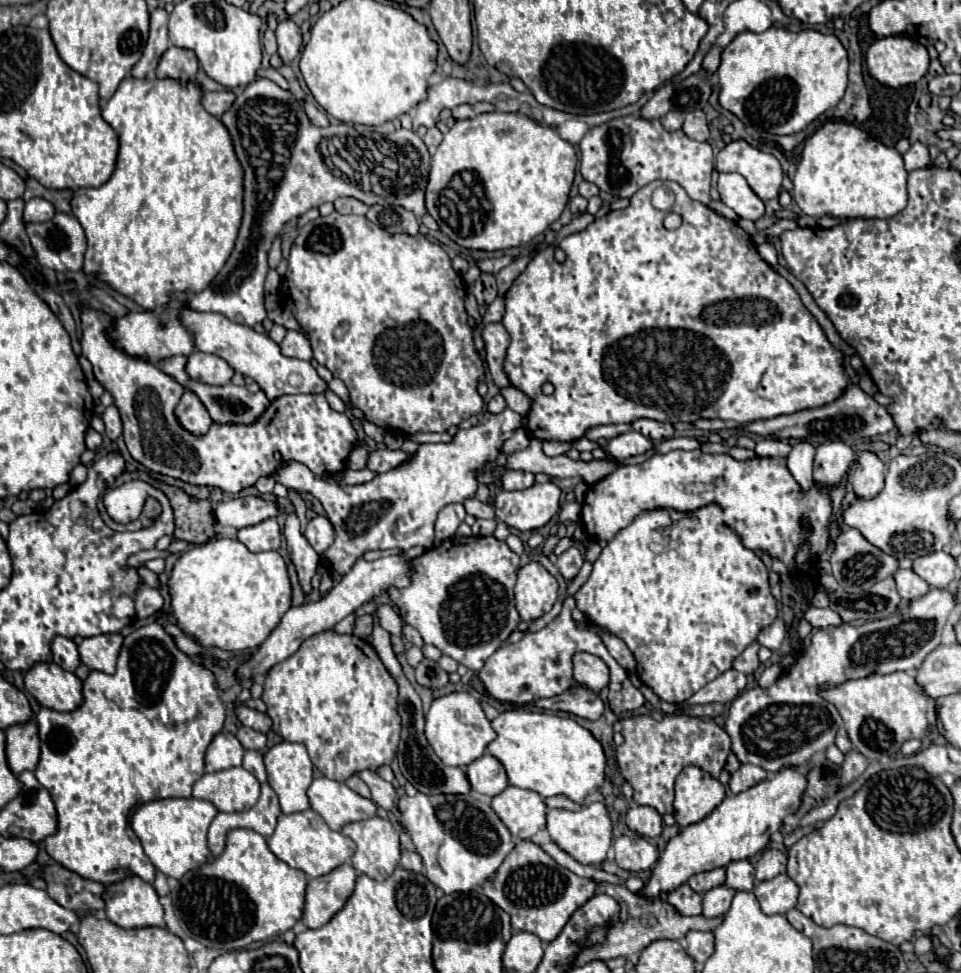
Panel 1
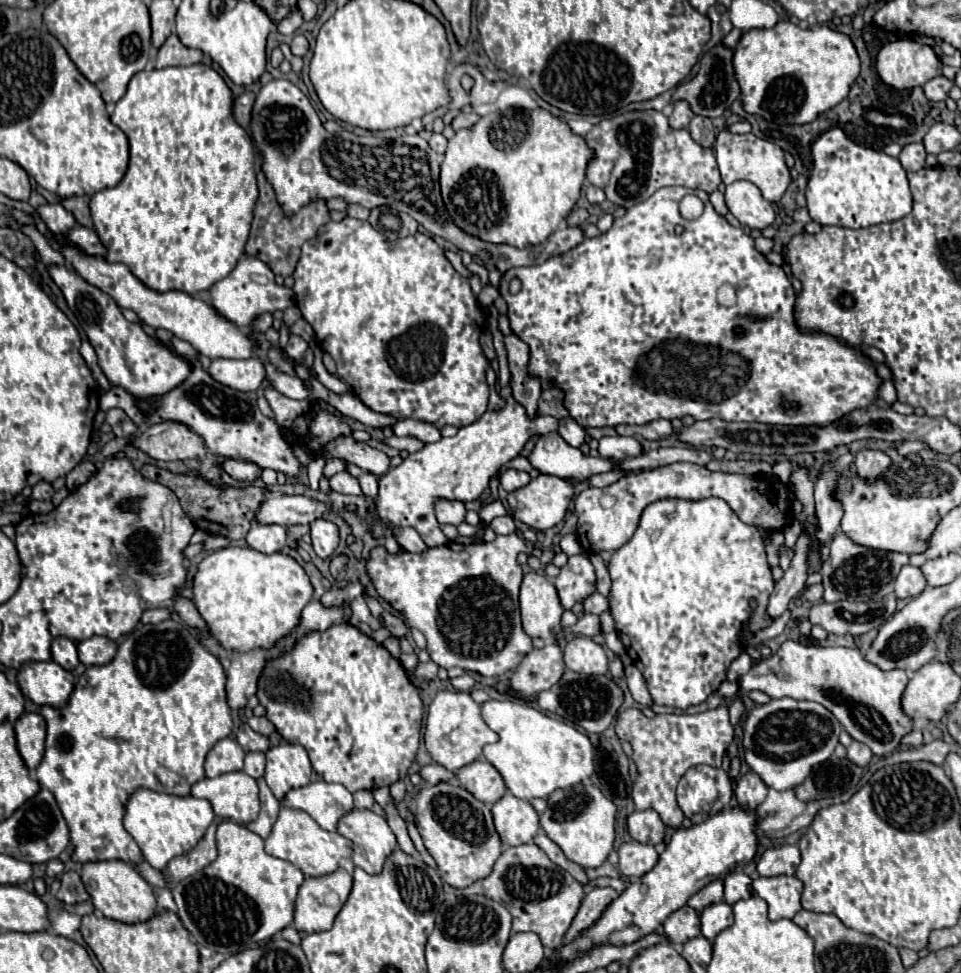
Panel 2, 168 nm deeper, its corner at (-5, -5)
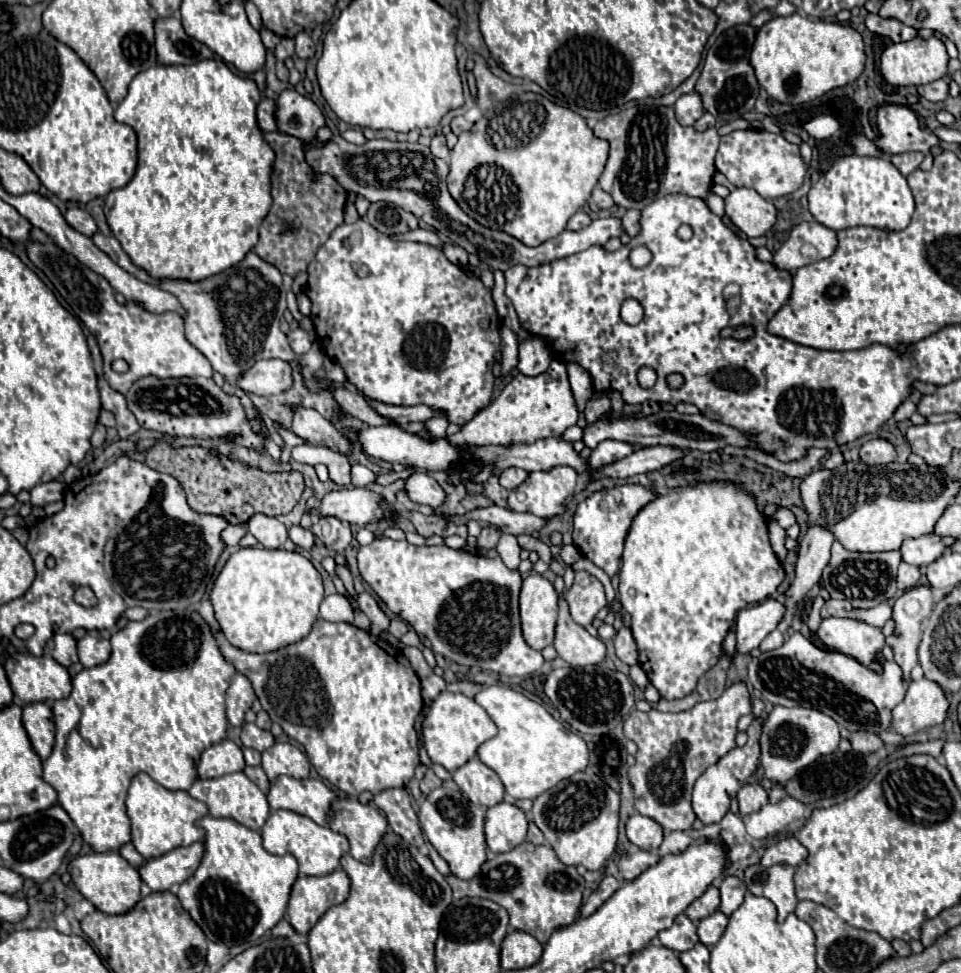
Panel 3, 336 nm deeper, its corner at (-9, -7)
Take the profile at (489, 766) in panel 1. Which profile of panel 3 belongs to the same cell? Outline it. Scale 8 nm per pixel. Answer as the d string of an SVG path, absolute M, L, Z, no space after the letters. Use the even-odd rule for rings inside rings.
M479 758L469 760L461 768L453 772L453 780L459 786L461 792L467 794L467 798L481 806L495 806L501 800L505 800L505 786L499 780L499 776L485 766Z

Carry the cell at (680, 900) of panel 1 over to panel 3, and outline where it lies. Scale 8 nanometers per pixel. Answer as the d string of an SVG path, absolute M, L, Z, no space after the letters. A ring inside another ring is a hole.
M679 914L671 928L659 932L659 940L665 948L671 948L675 952L691 950L699 942L697 926L691 922L691 918L687 914Z

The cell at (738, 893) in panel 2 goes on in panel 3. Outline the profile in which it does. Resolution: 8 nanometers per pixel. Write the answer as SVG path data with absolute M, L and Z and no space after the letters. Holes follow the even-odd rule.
M735 876L723 878L719 890L721 890L721 906L719 906L719 910L723 914L727 914L727 916L741 906L741 902L743 902L743 898L747 894L747 886Z

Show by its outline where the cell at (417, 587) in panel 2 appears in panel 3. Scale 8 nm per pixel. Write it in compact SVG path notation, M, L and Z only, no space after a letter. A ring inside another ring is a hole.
M383 538L373 540L369 546L361 546L357 560L361 578L375 590L391 612L413 626L419 636L429 638L435 654L441 654L443 658L467 668L475 666L479 670L509 678L531 674L543 666L541 652L533 650L521 634L519 590L523 578L517 570L509 570L499 556L485 558L447 546L413 546L405 540L395 542Z

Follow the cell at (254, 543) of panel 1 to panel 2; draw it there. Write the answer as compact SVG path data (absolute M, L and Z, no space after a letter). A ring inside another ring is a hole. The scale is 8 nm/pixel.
M255 524L249 534L245 536L251 548L263 552L263 554L273 554L281 552L287 540L285 528L279 524Z

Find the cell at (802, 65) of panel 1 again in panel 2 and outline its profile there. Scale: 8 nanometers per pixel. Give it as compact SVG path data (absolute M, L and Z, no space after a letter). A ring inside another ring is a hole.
M779 20L773 28L747 30L735 48L733 66L749 114L777 124L807 124L847 96L861 62L847 34L827 26L801 28Z

